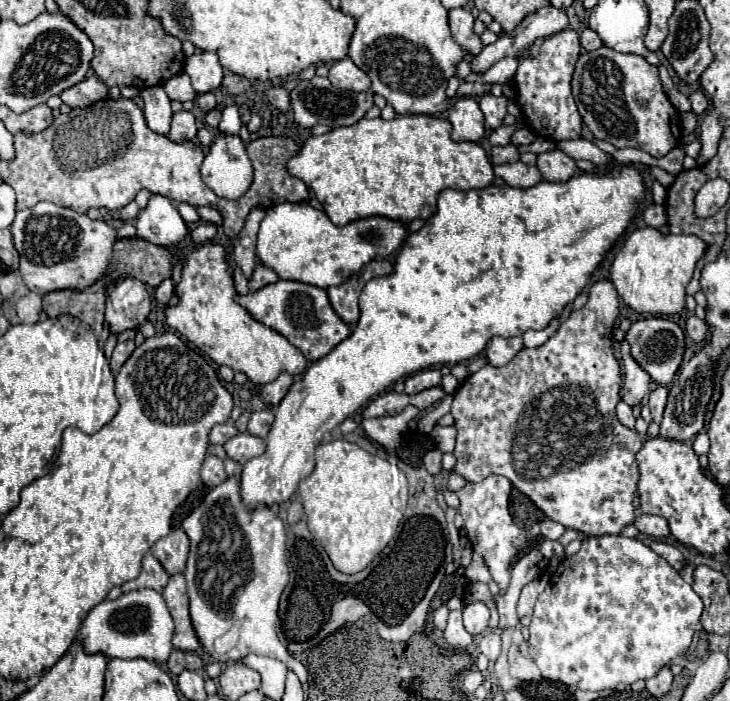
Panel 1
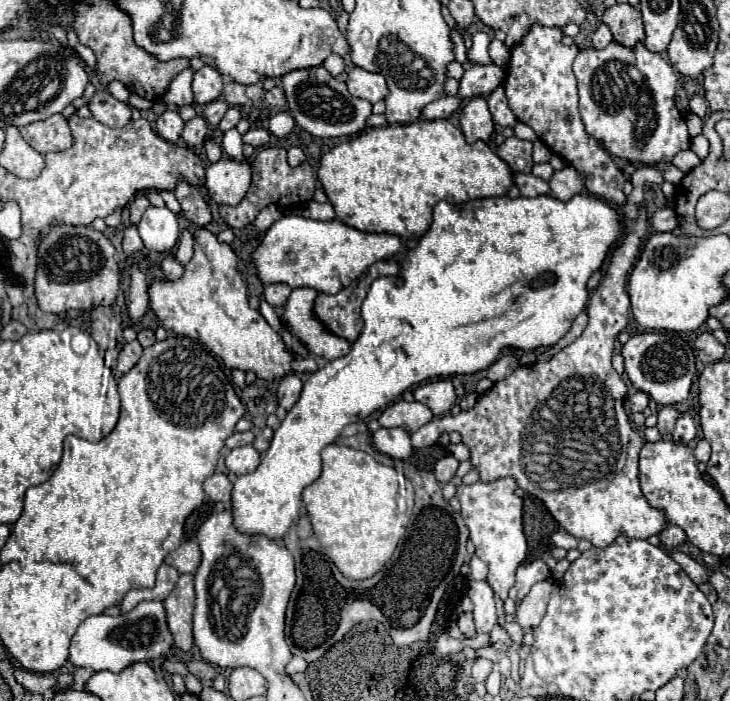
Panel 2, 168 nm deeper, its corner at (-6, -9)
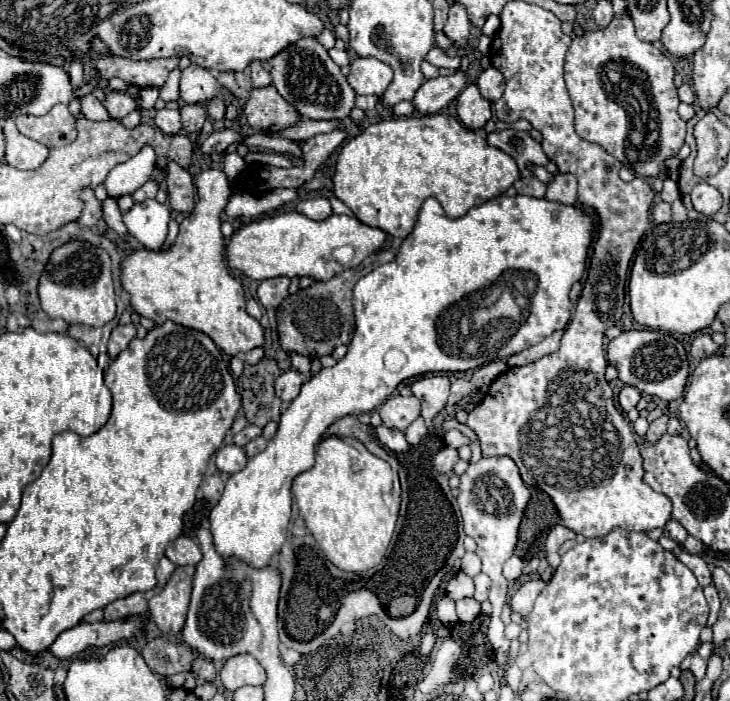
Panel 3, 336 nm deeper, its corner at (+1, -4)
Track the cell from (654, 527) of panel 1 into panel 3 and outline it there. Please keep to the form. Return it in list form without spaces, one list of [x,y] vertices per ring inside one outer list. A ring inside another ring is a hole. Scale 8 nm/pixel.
[[[670,519],[670,521],[666,523],[666,527],[664,527],[664,535],[670,537],[670,539],[674,539],[674,541],[684,541],[684,539],[688,537],[686,529],[684,529],[678,521],[674,521],[674,519]]]

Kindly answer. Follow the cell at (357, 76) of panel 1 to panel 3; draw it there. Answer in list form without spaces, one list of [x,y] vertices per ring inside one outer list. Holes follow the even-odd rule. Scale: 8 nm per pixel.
[[[354,59],[350,63],[348,83],[358,95],[376,95],[380,97],[386,87],[392,83],[392,69],[378,59]]]

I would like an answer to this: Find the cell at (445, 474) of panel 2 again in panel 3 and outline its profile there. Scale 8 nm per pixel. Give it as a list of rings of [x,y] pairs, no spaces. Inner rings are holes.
[[[444,447],[440,449],[434,457],[432,457],[432,465],[438,473],[450,473],[452,467],[456,465],[458,461],[458,451],[456,449],[450,449],[450,447]]]

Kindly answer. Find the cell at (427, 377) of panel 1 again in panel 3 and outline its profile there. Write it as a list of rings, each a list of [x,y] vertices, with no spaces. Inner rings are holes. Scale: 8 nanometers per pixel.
[[[426,375],[410,385],[414,397],[418,397],[422,403],[422,417],[426,423],[430,423],[432,417],[446,407],[448,387],[450,381],[446,375]]]

